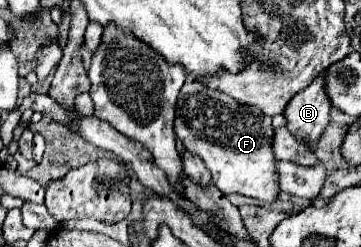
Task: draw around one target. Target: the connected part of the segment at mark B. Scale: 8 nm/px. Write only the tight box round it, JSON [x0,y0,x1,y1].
[285,75,331,147]

